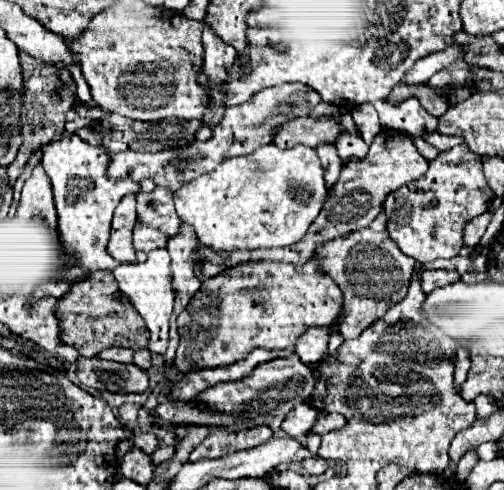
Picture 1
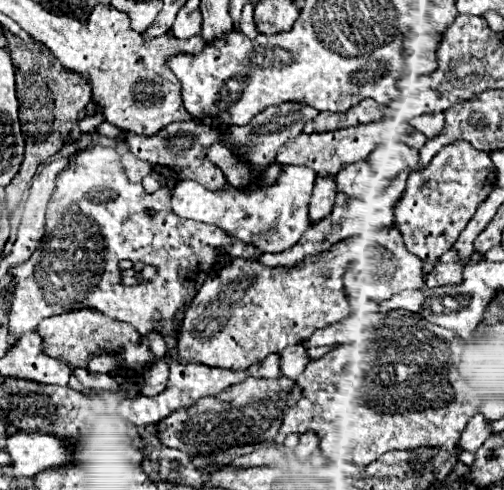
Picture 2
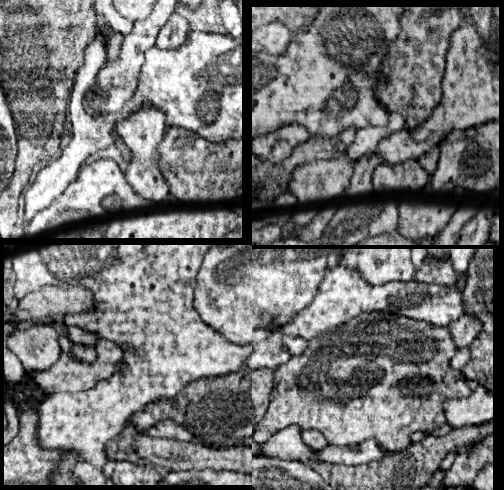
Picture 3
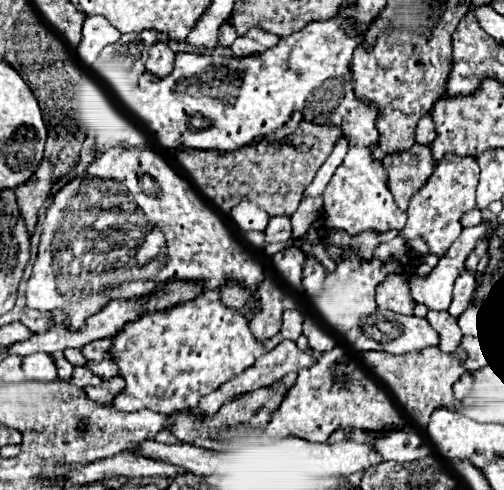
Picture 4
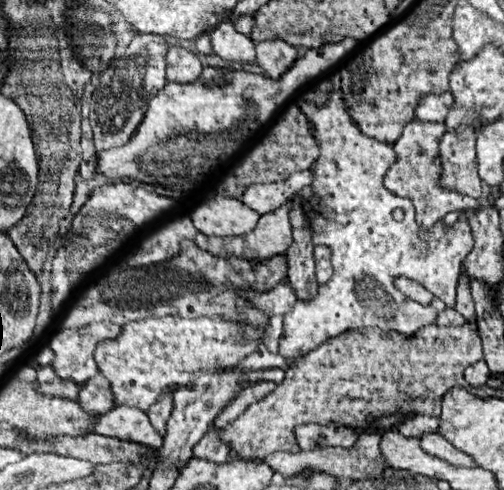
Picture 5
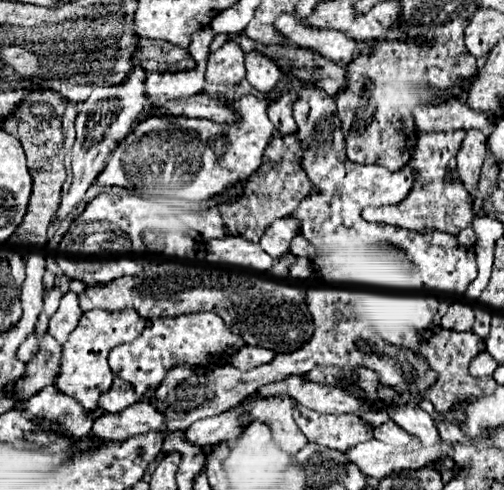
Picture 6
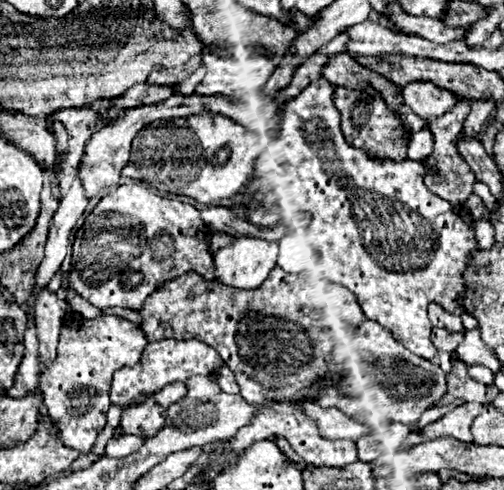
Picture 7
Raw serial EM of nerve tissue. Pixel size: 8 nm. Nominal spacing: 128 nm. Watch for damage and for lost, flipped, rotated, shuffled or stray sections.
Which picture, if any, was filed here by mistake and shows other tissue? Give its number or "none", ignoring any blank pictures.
none

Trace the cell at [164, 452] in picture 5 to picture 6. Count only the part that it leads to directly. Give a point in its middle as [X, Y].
[164, 484]

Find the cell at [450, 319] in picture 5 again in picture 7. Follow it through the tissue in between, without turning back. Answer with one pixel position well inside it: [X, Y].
[446, 340]

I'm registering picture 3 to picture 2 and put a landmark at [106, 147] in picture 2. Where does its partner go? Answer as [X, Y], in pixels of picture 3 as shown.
[98, 147]

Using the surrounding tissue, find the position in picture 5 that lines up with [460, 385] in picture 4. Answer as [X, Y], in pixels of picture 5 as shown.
[469, 369]

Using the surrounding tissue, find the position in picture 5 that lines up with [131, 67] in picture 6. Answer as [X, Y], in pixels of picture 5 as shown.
[139, 60]

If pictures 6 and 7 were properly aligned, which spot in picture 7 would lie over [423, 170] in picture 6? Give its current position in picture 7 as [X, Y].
[423, 150]

